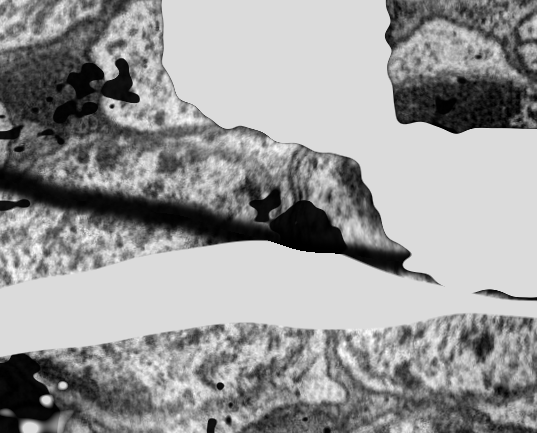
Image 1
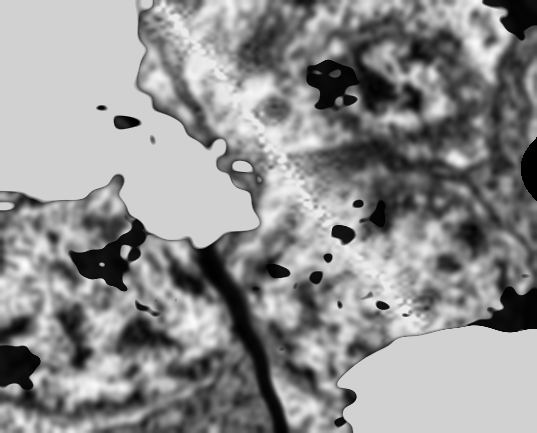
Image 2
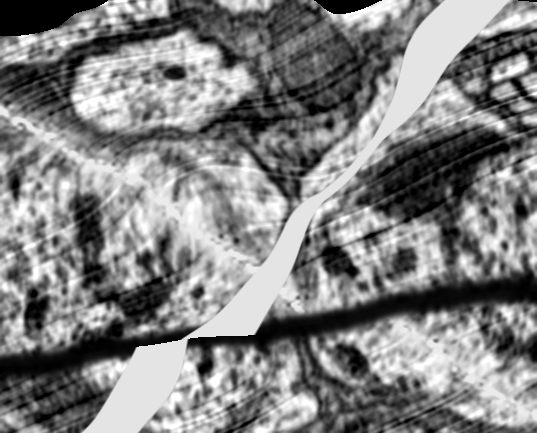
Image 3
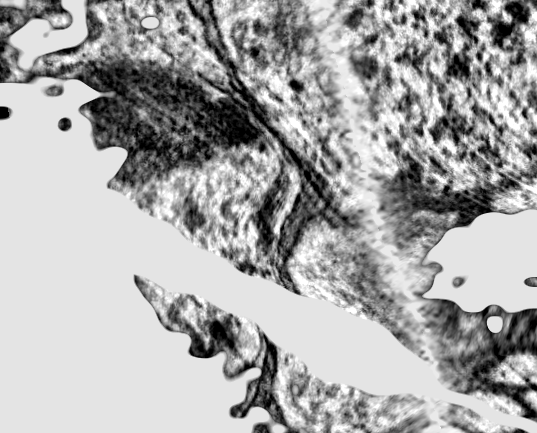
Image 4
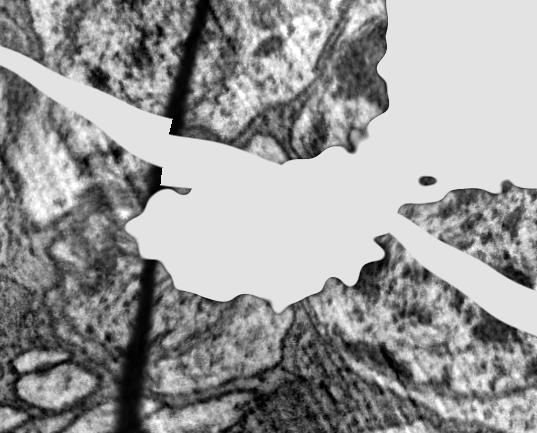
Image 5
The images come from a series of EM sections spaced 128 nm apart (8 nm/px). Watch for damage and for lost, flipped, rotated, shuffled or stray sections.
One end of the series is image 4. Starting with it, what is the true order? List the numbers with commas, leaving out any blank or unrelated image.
4, 5, 2, 1, 3

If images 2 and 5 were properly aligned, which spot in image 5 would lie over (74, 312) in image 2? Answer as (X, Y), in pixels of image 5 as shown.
(501, 261)

